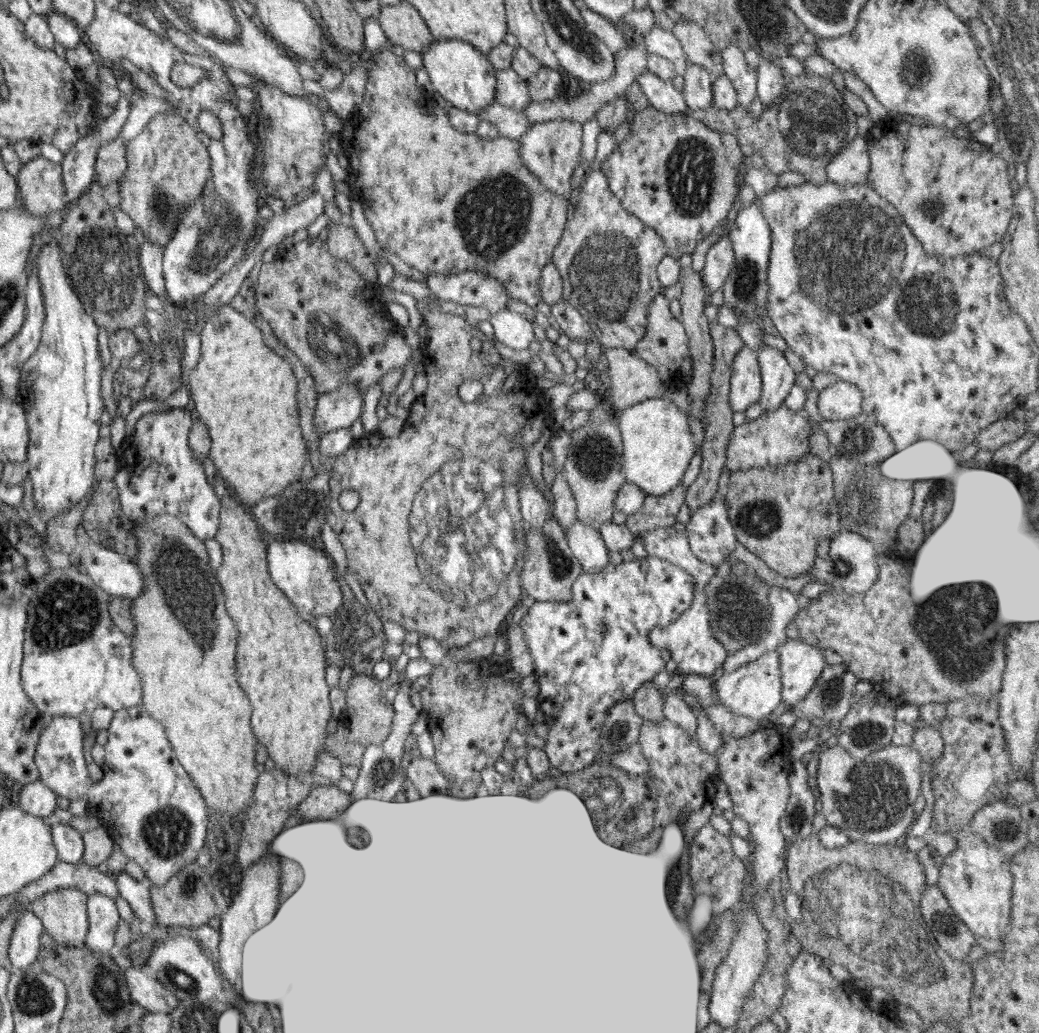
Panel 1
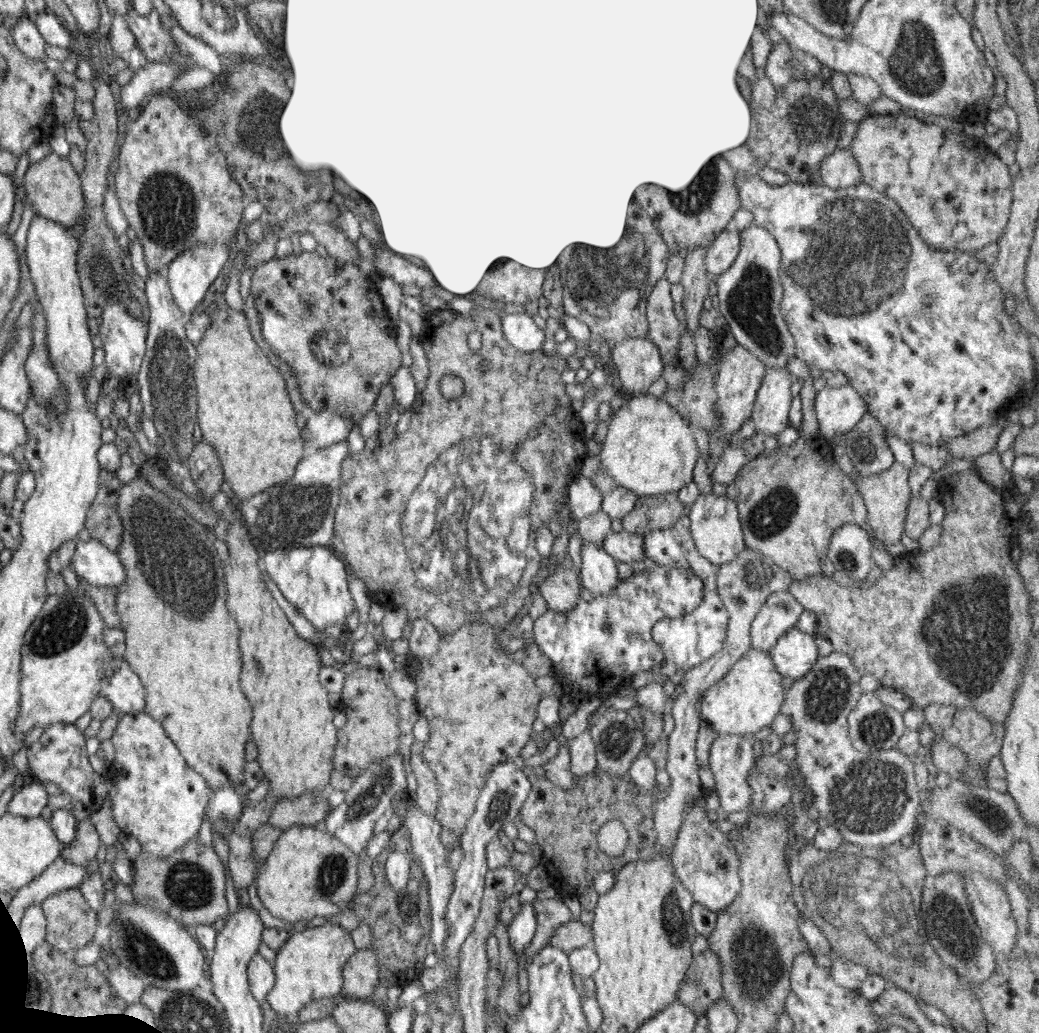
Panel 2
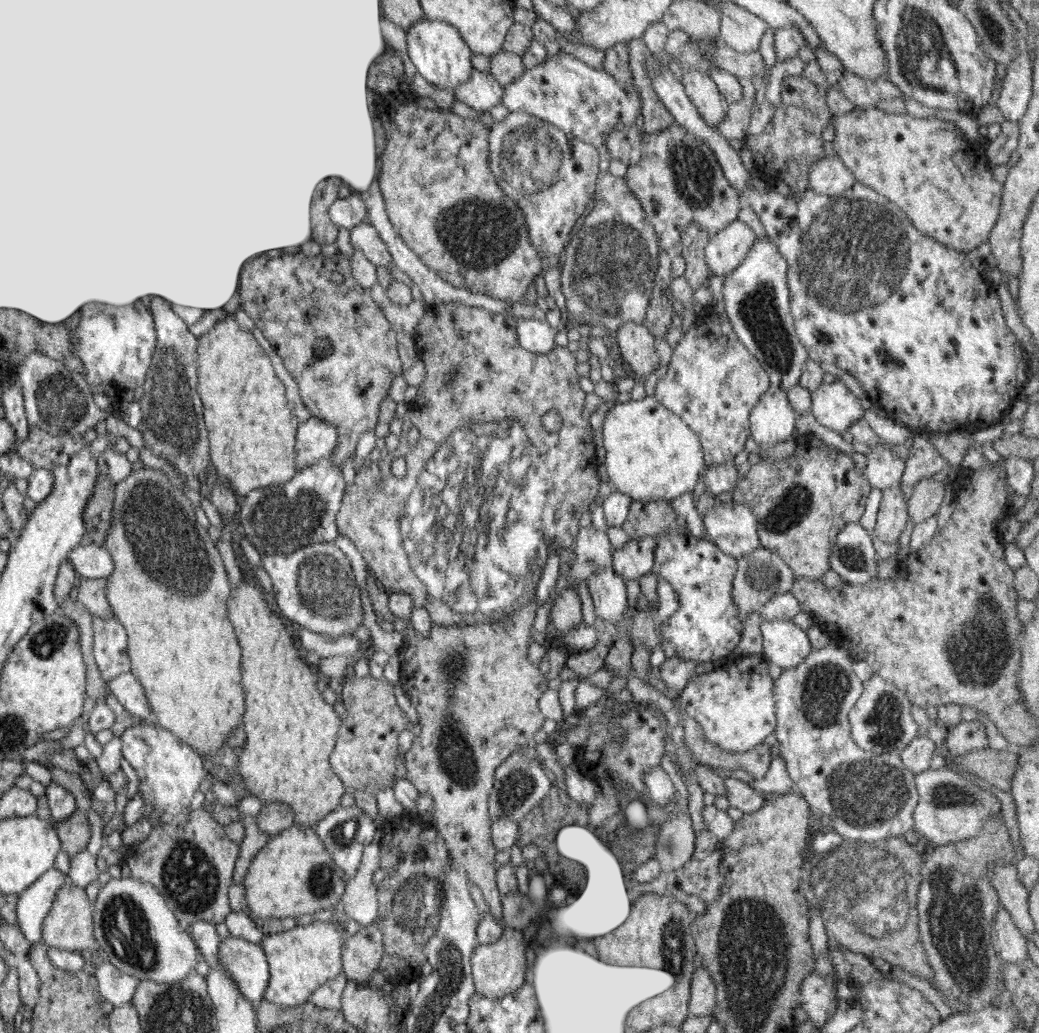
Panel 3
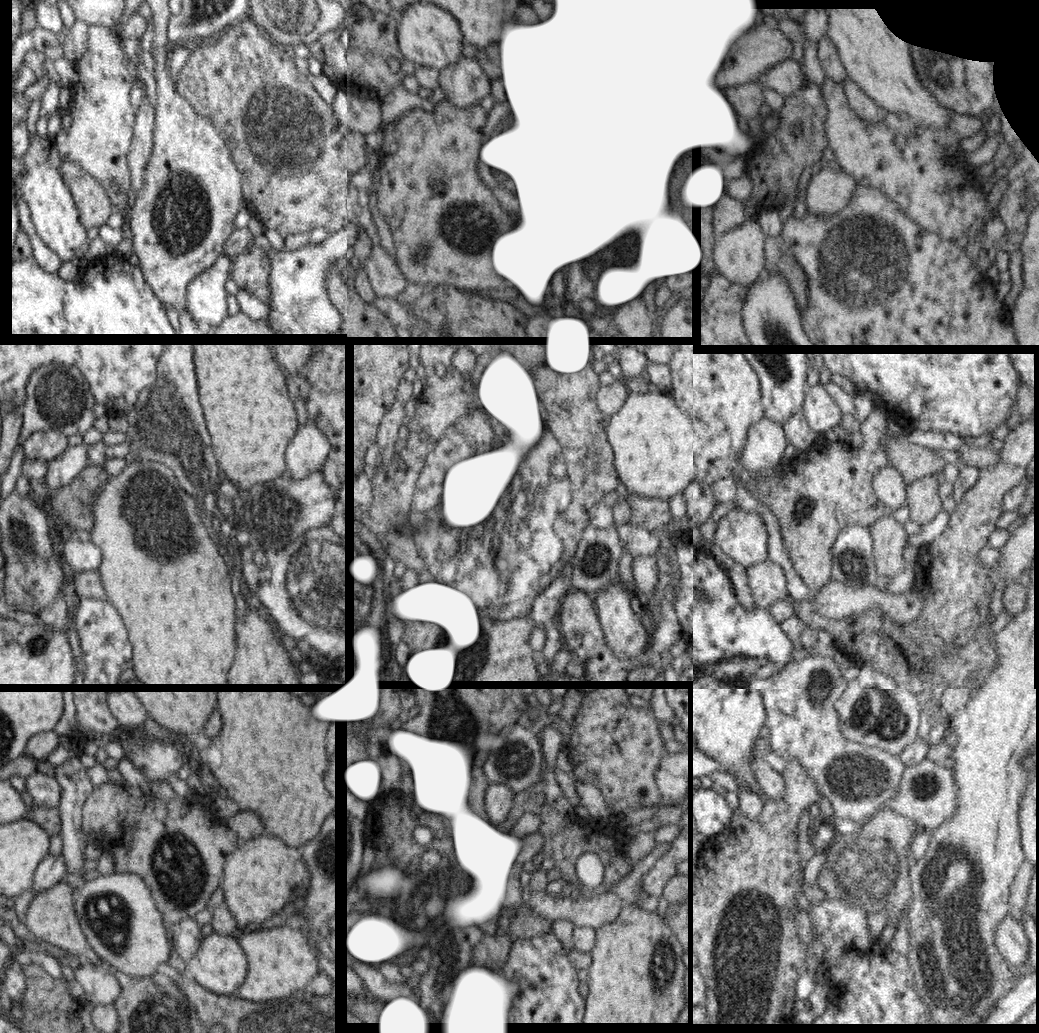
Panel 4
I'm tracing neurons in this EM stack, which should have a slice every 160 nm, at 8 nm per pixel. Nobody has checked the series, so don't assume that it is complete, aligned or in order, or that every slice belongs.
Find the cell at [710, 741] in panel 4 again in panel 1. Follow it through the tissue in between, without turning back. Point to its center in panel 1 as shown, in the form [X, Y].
[754, 690]

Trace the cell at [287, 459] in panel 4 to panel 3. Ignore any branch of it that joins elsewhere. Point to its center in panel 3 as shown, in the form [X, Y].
[316, 440]

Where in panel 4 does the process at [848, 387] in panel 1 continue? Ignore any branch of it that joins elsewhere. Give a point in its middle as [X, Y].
[822, 411]

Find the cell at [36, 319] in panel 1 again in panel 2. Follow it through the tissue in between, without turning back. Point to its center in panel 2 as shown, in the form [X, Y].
[11, 385]

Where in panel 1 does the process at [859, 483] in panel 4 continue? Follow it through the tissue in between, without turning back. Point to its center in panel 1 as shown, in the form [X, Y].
[781, 514]

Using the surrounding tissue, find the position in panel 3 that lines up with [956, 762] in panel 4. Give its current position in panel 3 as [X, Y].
[960, 771]

